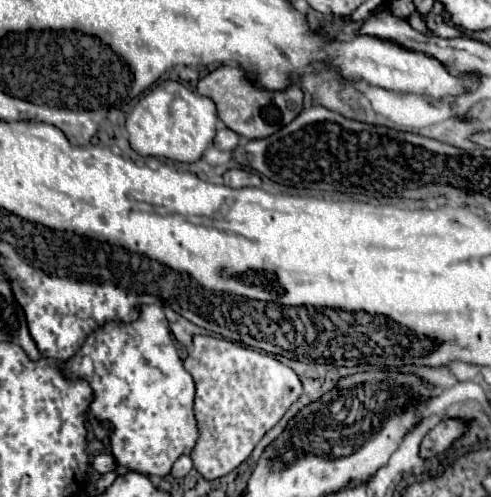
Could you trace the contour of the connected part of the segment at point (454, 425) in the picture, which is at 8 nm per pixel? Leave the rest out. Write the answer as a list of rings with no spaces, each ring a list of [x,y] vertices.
[[[442,419],[436,427],[432,427],[422,443],[420,443],[420,457],[430,459],[436,457],[440,453],[444,453],[446,449],[452,447],[452,443],[456,439],[460,439],[468,429],[468,421],[466,419]]]

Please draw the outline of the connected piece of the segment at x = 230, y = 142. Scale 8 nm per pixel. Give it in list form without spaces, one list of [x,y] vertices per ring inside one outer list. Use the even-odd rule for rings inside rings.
[[[220,129],[218,133],[216,133],[216,137],[214,137],[214,147],[216,149],[220,149],[220,151],[234,151],[236,149],[236,145],[238,145],[238,141],[240,141],[240,137],[238,137],[238,133],[234,133],[232,129]]]

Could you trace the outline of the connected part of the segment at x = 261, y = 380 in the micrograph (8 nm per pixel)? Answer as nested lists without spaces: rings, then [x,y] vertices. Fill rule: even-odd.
[[[208,335],[194,337],[194,349],[184,361],[184,369],[196,383],[194,413],[200,431],[190,457],[194,469],[206,481],[234,471],[252,453],[264,433],[270,431],[302,395],[298,375],[272,355]]]

